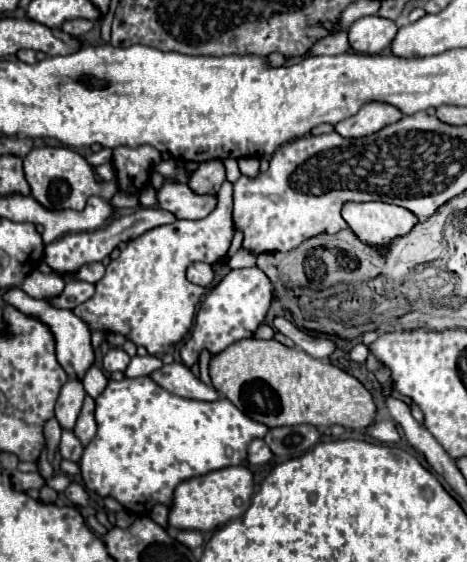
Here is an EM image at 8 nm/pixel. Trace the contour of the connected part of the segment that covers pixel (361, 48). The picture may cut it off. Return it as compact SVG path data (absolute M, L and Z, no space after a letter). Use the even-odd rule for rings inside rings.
M379 16L359 18L349 28L349 44L355 52L361 54L379 54L391 46L397 34L397 26L393 20Z

